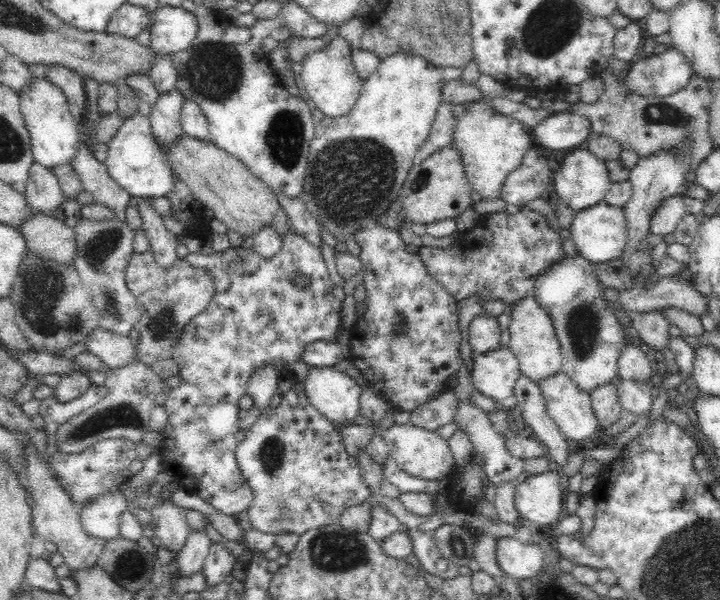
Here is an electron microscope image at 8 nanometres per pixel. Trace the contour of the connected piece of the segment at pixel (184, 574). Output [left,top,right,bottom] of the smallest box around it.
[177,530,212,580]

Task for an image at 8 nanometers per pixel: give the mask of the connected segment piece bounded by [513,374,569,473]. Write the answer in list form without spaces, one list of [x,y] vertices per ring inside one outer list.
[[[521,374],[516,381],[513,394],[516,396],[514,409],[518,408],[522,418],[526,420],[524,430],[546,445],[548,459],[562,473],[568,464],[568,446],[560,429],[553,423],[545,407],[542,391],[535,382],[530,382],[527,376]]]

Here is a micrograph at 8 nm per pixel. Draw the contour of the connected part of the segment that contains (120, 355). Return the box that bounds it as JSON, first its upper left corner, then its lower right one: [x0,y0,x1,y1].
[86,328,136,370]

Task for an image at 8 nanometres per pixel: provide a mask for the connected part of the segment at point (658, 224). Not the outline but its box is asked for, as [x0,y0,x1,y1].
[649,194,687,237]

